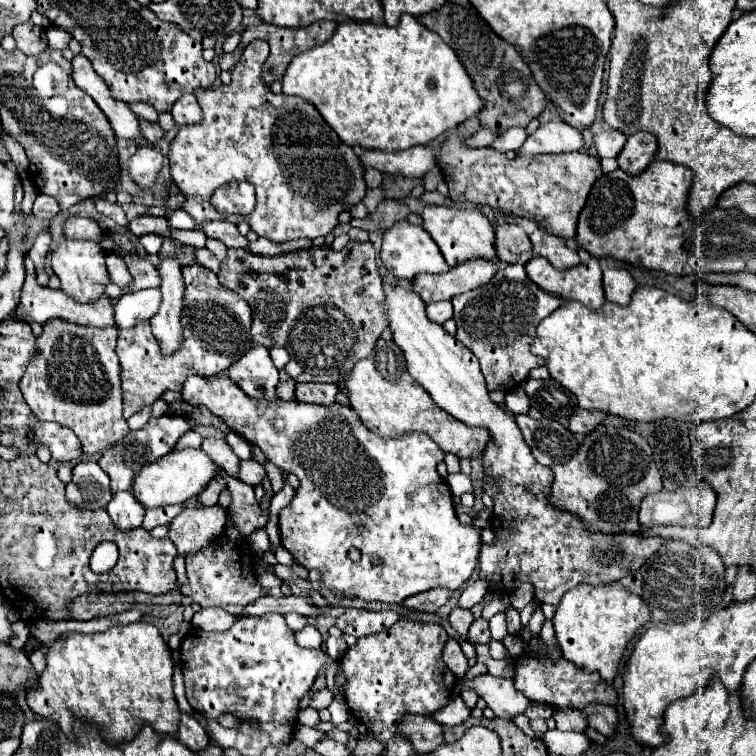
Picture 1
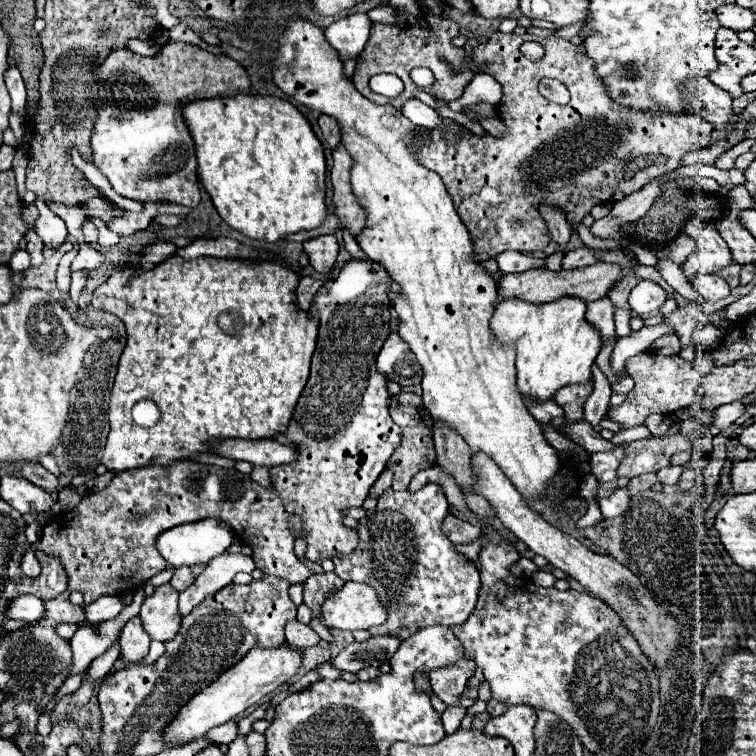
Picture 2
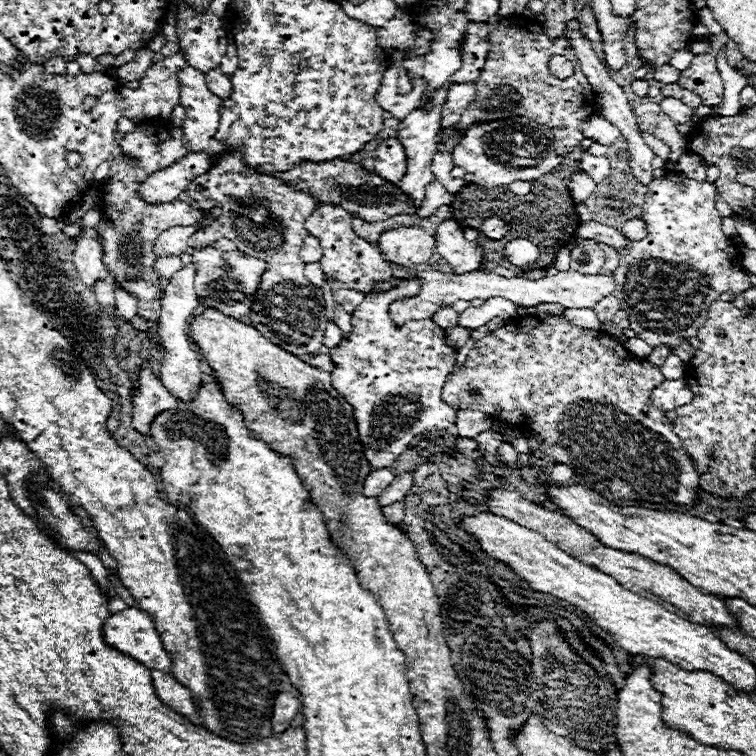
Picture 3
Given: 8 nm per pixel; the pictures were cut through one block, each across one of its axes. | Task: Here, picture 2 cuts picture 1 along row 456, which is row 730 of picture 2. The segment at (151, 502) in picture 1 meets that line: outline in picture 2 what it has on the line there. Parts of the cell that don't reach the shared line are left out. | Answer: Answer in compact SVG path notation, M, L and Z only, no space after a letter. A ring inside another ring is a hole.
M290 646L280 648L252 648L244 660L240 660L236 666L226 670L216 682L212 682L208 688L204 688L200 694L196 694L192 700L186 702L184 708L178 710L176 718L168 722L162 740L166 748L172 748L172 744L182 742L188 744L196 738L202 738L208 730L230 722L234 716L242 714L246 708L256 704L262 696L276 690L280 684L290 680L302 662L302 650L294 650Z

